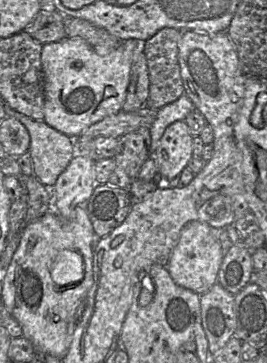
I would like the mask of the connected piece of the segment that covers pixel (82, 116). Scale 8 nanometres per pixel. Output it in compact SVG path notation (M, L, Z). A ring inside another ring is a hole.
M79 37L43 44L43 121L70 138L78 138L92 124L121 111L130 81L132 56L139 43L144 41L124 40L106 55L97 54Z

